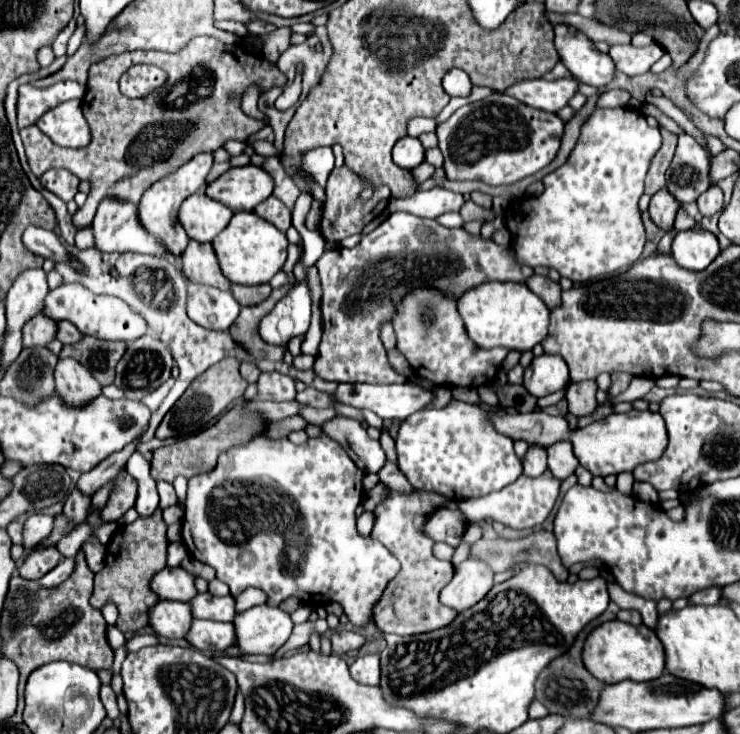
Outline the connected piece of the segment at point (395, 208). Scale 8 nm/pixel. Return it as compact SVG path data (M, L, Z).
M431 188L431 190L419 190L411 198L397 200L393 198L389 204L389 212L409 212L421 218L437 218L445 212L459 212L463 200L459 200L459 194L445 190L445 188Z

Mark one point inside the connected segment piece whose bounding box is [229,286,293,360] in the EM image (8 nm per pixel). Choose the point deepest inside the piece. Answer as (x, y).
(244, 330)

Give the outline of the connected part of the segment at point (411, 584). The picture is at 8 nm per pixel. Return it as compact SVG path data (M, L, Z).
M395 490L391 492L393 496L385 504L379 504L375 508L377 522L371 536L379 540L395 558L399 558L401 572L389 582L387 590L383 592L381 602L375 608L375 624L381 632L399 636L413 636L445 628L455 620L457 612L453 612L453 608L445 608L439 602L439 592L453 578L453 566L451 562L441 562L433 556L431 552L433 540L421 536L421 524L425 524L427 516L441 508L447 498L429 492L413 494L399 494Z

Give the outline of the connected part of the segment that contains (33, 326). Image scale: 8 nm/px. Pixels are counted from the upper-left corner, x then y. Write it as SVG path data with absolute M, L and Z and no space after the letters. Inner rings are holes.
M37 314L23 328L23 346L47 346L57 338L57 320Z

